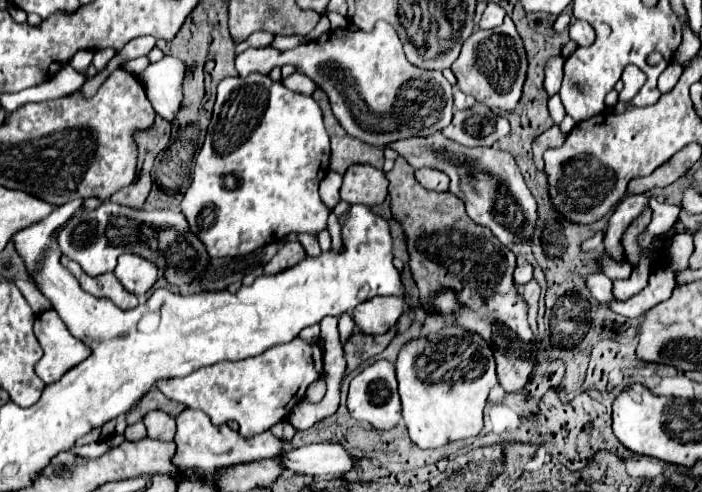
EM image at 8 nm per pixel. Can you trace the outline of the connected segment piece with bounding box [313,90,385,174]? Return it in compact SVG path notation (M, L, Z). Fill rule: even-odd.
M317 90L313 94L313 98L319 102L319 106L323 108L323 116L325 116L325 128L331 136L331 164L329 168L343 174L351 164L371 164L375 168L383 168L385 156L381 148L363 144L359 140L355 140L353 136L349 136L343 126L335 120L331 106L329 106L329 98L323 90Z

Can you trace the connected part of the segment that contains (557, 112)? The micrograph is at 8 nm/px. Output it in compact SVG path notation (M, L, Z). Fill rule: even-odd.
M555 94L555 96L549 98L549 112L551 112L551 118L553 118L555 124L559 124L565 118L567 112L565 112L565 106L563 106L559 94Z

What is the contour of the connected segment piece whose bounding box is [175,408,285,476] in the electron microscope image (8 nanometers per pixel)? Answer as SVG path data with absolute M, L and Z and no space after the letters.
M183 410L177 416L177 434L175 434L175 464L181 468L195 468L203 474L213 474L217 468L229 468L237 464L247 464L253 460L279 460L285 454L285 442L275 438L269 430L261 432L253 438L241 438L239 432L229 426L213 426L211 420L199 410Z

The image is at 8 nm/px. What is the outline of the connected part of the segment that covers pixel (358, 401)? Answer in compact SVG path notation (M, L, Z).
M377 360L375 364L361 370L351 380L347 408L349 408L349 414L359 422L367 422L377 430L393 430L401 420L401 398L397 392L395 366L387 360Z

